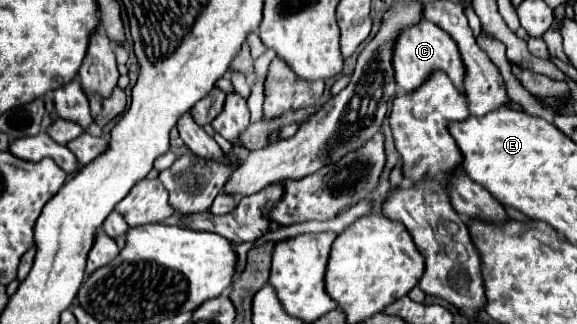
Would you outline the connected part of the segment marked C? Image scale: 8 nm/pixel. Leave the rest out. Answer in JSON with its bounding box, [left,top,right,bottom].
[393,19,465,95]

